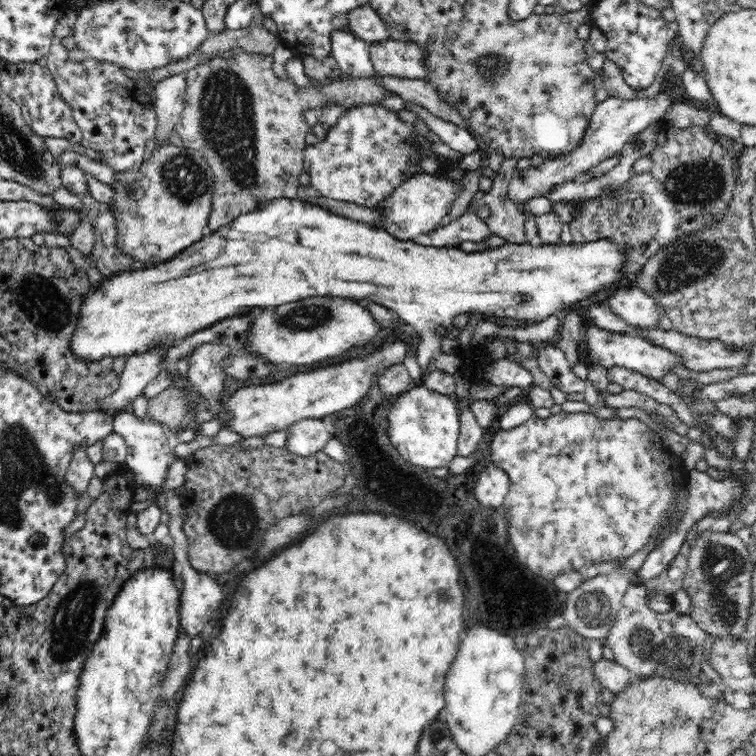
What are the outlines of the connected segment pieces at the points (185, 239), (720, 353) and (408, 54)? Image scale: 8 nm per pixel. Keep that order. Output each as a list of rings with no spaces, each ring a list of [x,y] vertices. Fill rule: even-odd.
[[[172,144],[158,146],[153,150],[149,161],[144,164],[140,163],[128,171],[133,173],[136,169],[142,172],[139,189],[142,190],[143,196],[136,200],[127,196],[127,191],[121,185],[124,184],[125,171],[118,172],[118,178],[116,178],[118,186],[113,189],[114,202],[112,202],[111,212],[112,218],[116,219],[116,225],[118,225],[118,249],[122,247],[124,253],[134,257],[140,264],[146,260],[161,263],[174,258],[179,252],[203,237],[202,232],[207,226],[215,185],[212,169],[199,152],[186,147],[178,148]]]
[[[662,328],[654,331],[638,331],[640,337],[648,339],[651,343],[664,347],[670,351],[677,352],[682,356],[686,368],[693,369],[697,372],[710,372],[712,370],[735,370],[742,372],[740,369],[745,369],[750,364],[754,354],[753,346],[742,345],[737,349],[730,347],[730,345],[714,339],[700,339],[688,335],[678,333],[671,330],[666,331]]]
[[[390,38],[378,44],[370,44],[370,59],[379,76],[424,80],[430,76],[426,56],[426,48],[414,41]]]

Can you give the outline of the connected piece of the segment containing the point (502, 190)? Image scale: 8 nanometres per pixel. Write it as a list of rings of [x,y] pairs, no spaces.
[[[505,157],[493,178],[491,190],[474,205],[474,214],[488,223],[496,236],[510,244],[526,244],[524,220],[526,213],[508,197],[508,184],[516,168],[516,158]]]

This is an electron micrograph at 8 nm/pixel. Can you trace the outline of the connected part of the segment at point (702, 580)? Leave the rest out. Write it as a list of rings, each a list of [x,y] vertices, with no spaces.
[[[702,532],[688,554],[682,589],[690,597],[688,616],[708,634],[708,644],[720,638],[741,639],[750,618],[753,562],[735,533]]]

